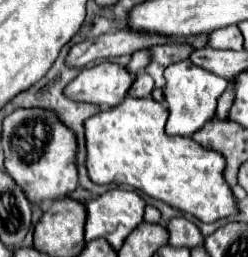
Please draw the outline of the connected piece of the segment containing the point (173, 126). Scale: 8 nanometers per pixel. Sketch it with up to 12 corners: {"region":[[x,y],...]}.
{"region":[[191,60],[167,66],[165,132],[191,136],[213,118],[227,80]]}

